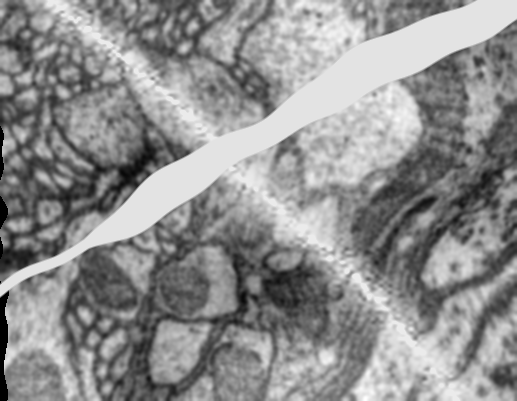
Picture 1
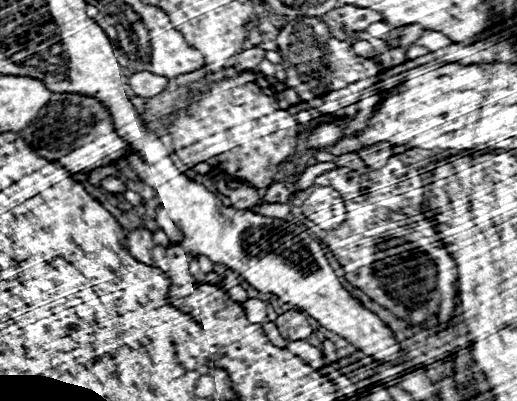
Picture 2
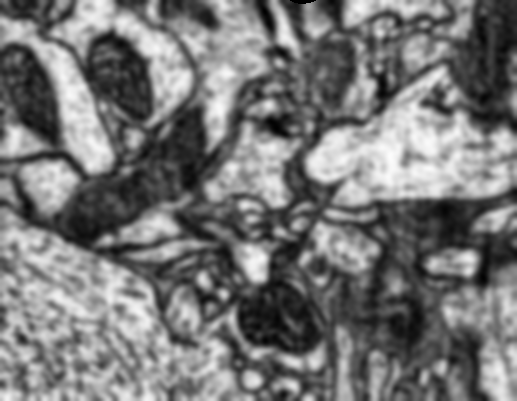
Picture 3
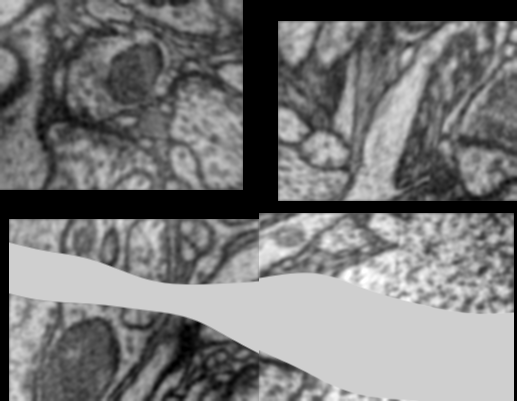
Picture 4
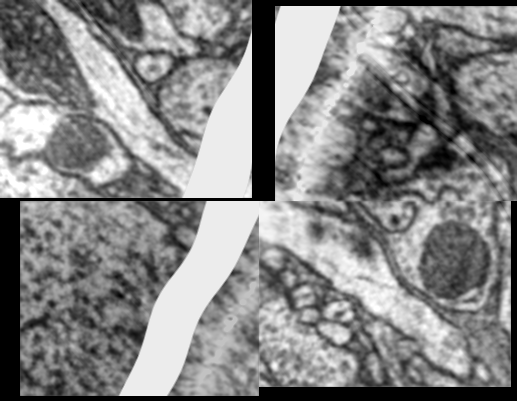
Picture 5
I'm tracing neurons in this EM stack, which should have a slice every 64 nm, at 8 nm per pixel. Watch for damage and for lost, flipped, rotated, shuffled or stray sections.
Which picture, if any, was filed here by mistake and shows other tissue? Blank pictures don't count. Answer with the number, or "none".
1

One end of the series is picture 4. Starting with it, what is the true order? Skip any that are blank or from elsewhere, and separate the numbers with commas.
4, 5, 2, 3

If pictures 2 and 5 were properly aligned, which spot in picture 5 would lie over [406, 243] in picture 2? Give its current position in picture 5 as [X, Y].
[460, 239]

